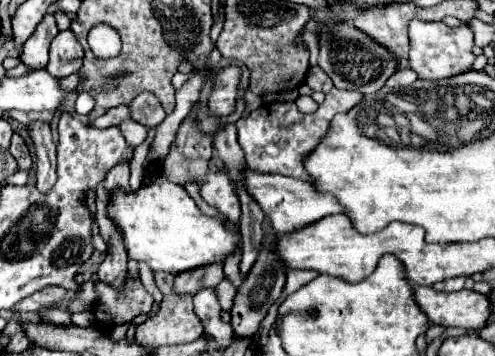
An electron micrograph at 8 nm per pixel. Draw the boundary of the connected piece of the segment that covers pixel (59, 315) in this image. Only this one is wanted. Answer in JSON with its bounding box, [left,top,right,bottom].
[44,309,70,325]

